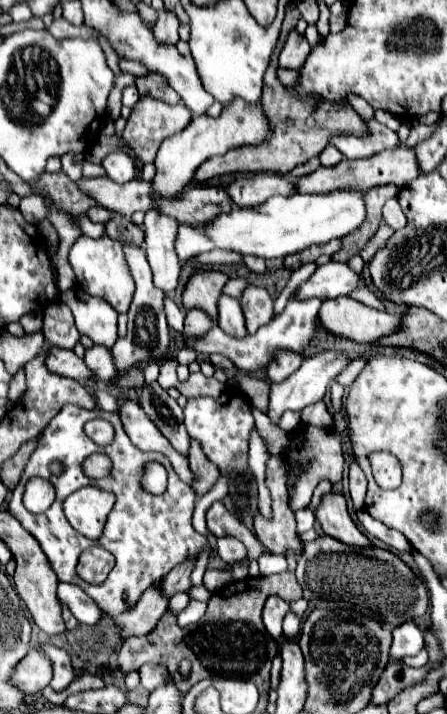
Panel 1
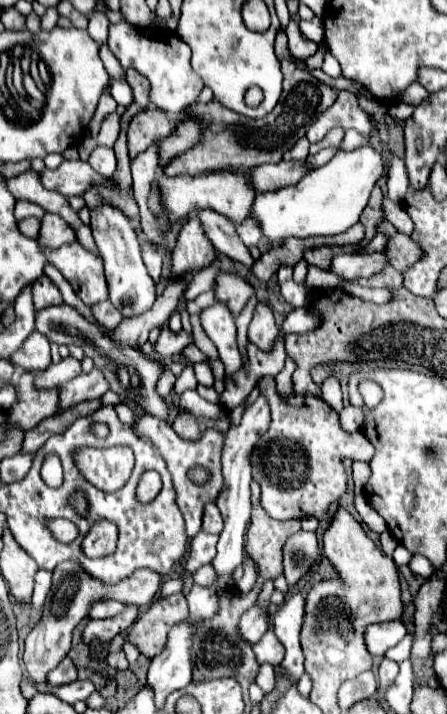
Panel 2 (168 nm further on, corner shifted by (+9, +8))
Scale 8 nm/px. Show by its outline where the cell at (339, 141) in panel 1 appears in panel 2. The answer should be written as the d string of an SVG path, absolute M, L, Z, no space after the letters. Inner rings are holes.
M339 91L337 101L309 127L307 139L311 143L319 143L327 131L335 127L341 127L343 131L357 129L361 135L369 135L373 131L369 115L359 107L357 97L351 91Z

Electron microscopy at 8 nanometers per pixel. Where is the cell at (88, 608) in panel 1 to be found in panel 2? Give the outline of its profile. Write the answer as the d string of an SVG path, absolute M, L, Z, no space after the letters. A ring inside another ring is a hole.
M101 599L99 603L93 603L91 605L91 611L89 611L89 617L91 619L103 619L103 617L111 617L113 611L117 611L119 607L111 609L111 601L109 599Z

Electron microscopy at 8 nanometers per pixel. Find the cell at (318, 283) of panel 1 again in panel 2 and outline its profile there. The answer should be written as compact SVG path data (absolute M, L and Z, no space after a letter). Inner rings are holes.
M377 251L373 255L357 255L357 253L347 255L347 253L343 253L343 255L333 257L329 271L345 281L353 281L353 279L371 277L371 275L379 273L387 263L389 263L389 259L381 251Z

